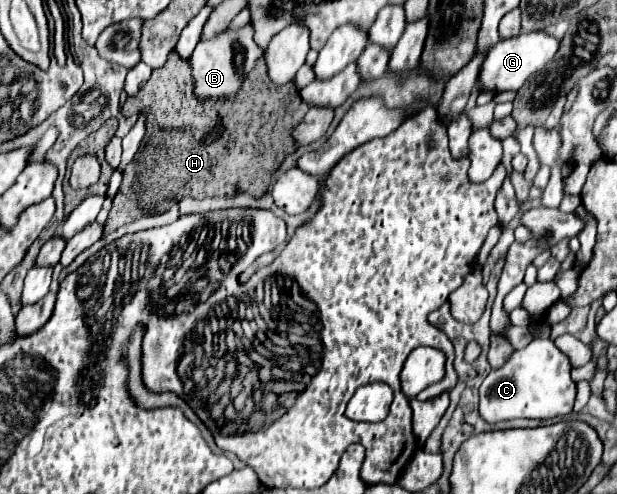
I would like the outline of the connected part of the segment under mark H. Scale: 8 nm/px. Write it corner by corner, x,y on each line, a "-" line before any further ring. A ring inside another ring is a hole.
170,53
166,65
152,71
146,85
122,105
122,115
138,115
142,111
150,115
140,149
122,173
122,185
112,201
104,235
120,225
132,223
140,213
156,207
156,203
180,201
186,195
206,199
246,193
258,199
268,191
274,171
296,151
292,129
302,121
308,105
300,99
292,83
276,87
268,79
262,57
242,83
234,101
206,101
206,105
202,105
194,101
192,85
188,61
-
132,183
146,185
132,187

